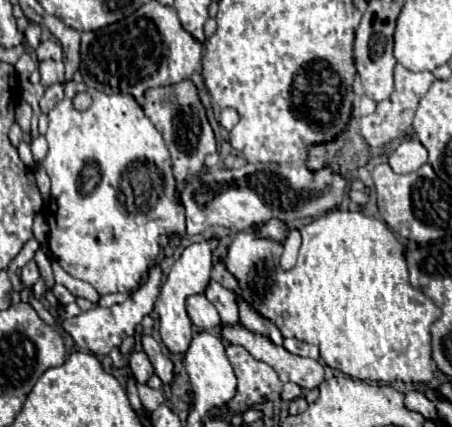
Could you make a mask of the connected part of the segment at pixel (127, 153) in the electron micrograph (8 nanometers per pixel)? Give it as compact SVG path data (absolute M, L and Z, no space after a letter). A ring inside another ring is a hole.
M67 83L65 85L65 99L49 111L49 129L45 133L47 141L49 141L49 153L43 159L43 167L51 179L51 199L49 199L49 213L47 213L47 223L49 223L49 249L53 251L53 255L57 257L59 265L73 277L91 283L99 295L107 295L107 293L131 293L135 291L145 275L147 269L153 267L157 263L157 255L161 251L159 247L159 235L163 233L161 229L161 221L177 221L175 215L185 215L183 207L177 203L177 189L175 189L175 179L171 173L171 157L167 151L167 145L163 143L163 137L159 135L159 131L153 127L153 123L145 117L143 109L137 105L137 101L131 95L105 95L97 89L89 89L85 83ZM81 91L87 91L93 99L91 107L85 111L77 111L73 107L73 97Z

